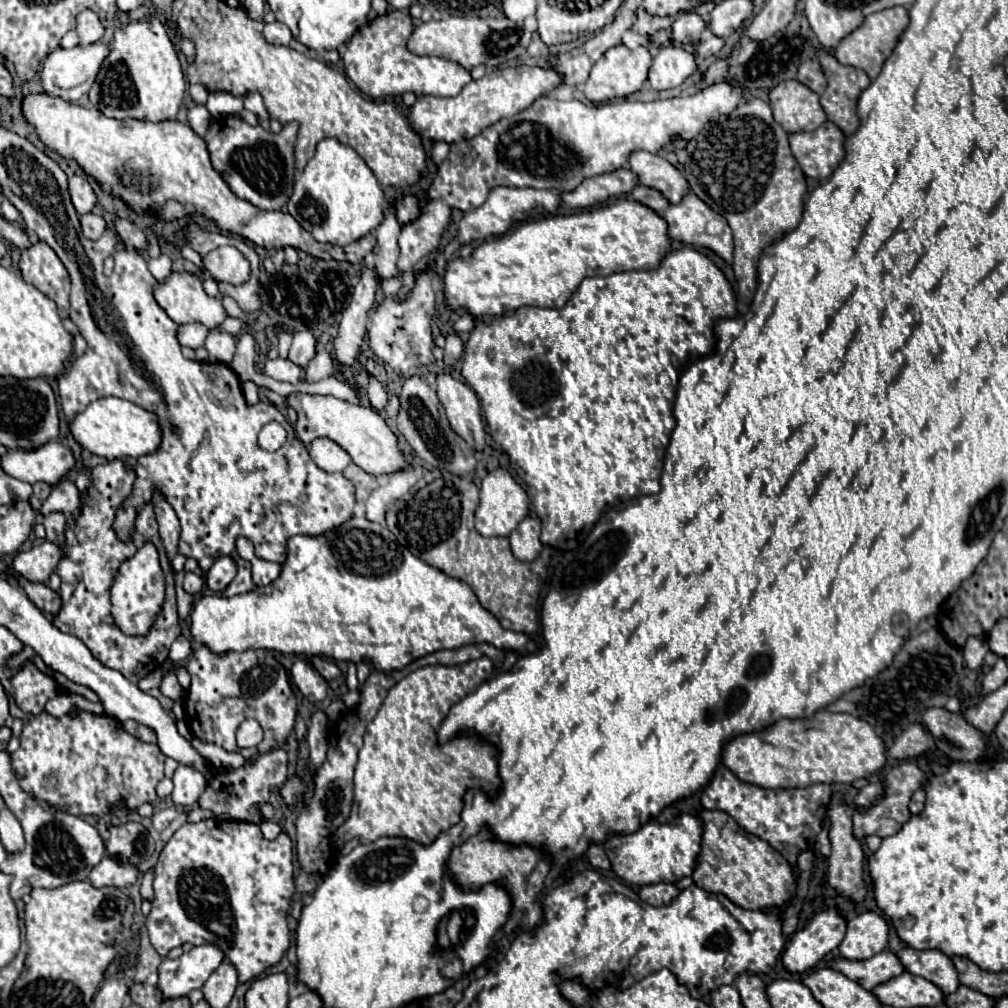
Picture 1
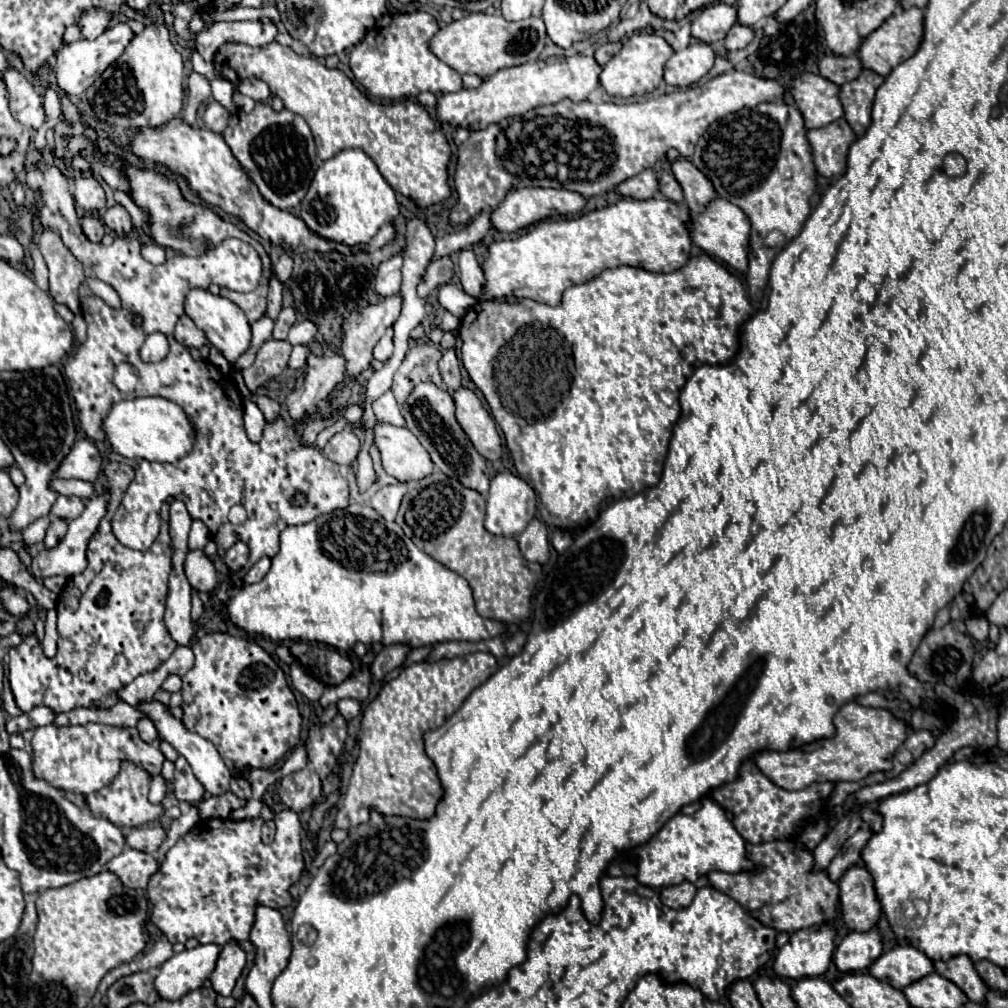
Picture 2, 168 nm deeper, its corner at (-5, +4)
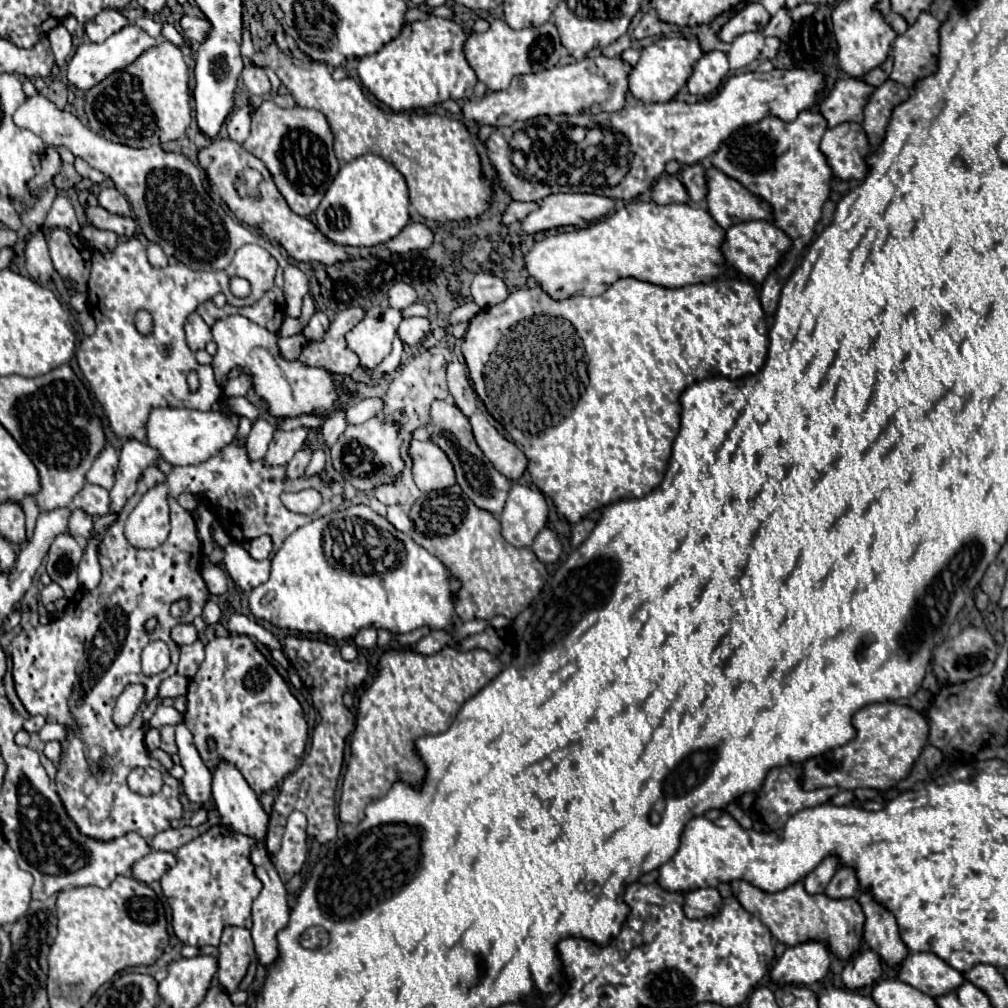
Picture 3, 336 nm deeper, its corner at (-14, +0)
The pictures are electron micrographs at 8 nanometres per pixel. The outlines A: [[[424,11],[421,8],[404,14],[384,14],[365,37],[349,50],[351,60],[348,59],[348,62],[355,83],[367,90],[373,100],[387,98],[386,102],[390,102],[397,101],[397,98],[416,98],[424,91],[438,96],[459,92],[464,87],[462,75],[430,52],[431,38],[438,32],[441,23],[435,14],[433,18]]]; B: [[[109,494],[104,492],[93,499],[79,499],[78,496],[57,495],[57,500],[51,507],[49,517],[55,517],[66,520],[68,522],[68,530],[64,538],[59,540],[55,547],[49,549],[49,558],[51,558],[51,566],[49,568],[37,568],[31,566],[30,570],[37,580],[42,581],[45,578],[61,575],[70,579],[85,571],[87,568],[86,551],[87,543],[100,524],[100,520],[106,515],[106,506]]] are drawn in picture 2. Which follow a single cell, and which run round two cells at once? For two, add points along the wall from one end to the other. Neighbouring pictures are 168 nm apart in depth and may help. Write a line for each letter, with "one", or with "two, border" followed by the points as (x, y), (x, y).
A: one
B: two, border (85, 500), (83, 503), (84, 508), (80, 514), (68, 523)

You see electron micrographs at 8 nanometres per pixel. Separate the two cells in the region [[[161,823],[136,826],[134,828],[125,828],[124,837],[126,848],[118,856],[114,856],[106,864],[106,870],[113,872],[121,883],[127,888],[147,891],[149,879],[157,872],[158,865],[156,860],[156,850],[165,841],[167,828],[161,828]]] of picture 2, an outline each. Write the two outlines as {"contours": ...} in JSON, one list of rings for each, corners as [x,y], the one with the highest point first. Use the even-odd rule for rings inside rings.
{"contours":[[[[161,823],[125,828],[124,837],[128,847],[154,855],[156,850],[165,841],[167,828],[161,828]]],[[[126,846],[121,854],[106,864],[106,870],[119,877],[127,888],[147,891],[149,879],[158,870],[156,854],[146,854]]]]}

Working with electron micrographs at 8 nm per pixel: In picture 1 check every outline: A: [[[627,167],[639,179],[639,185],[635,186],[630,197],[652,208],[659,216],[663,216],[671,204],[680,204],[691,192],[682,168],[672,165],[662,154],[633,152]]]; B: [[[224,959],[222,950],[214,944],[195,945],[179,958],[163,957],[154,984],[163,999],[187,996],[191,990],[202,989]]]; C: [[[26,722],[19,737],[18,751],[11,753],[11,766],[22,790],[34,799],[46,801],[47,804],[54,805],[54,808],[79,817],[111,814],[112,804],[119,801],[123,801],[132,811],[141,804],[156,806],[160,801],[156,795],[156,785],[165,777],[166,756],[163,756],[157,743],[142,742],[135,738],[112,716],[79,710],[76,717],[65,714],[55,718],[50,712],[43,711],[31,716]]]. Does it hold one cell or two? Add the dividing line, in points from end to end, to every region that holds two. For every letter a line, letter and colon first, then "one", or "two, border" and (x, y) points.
A: two, border (639, 184), (655, 187), (671, 203)
B: one
C: one

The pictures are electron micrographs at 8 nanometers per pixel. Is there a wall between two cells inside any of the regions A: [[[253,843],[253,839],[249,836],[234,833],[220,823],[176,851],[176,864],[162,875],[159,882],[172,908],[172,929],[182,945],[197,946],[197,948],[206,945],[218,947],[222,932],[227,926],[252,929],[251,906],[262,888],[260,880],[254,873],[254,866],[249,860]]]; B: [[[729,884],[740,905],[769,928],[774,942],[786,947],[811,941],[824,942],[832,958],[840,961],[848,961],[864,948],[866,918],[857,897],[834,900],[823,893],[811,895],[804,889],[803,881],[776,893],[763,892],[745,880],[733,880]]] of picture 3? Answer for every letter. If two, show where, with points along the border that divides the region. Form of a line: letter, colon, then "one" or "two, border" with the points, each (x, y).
A: one
B: one

